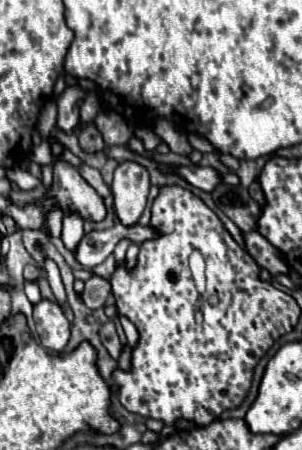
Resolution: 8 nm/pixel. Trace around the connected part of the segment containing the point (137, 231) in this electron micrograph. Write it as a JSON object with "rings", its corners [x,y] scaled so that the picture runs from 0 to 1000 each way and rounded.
{"rings":[[[384,482],[384,500],[371,509],[344,509],[344,513],[298,513],[278,522],[278,531],[265,536],[265,549],[252,549],[252,580],[291,598],[318,593],[325,584],[338,584],[384,549],[384,540],[397,531],[430,531],[444,540],[470,540],[483,531],[510,531],[523,527],[517,513],[503,504],[470,504],[470,500],[437,500],[437,504],[411,504]]]}

